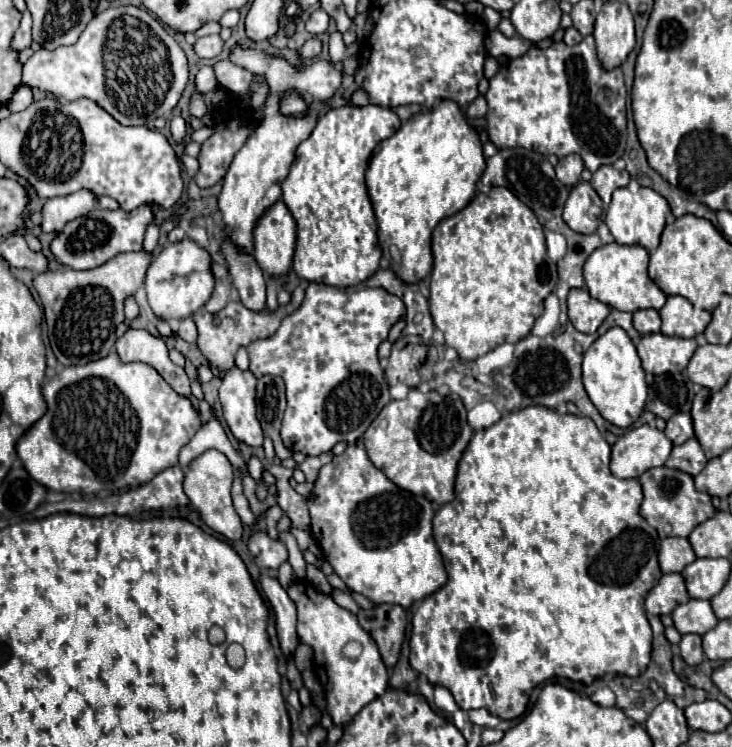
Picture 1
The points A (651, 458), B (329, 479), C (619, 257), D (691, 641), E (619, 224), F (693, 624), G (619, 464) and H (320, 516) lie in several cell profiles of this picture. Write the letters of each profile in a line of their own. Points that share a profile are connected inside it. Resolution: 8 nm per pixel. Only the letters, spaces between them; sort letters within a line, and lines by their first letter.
A G
B H
C
D
E
F

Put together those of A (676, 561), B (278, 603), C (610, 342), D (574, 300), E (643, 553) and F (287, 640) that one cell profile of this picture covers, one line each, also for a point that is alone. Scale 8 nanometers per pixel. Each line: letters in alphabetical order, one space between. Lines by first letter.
A
B F
C
D
E

